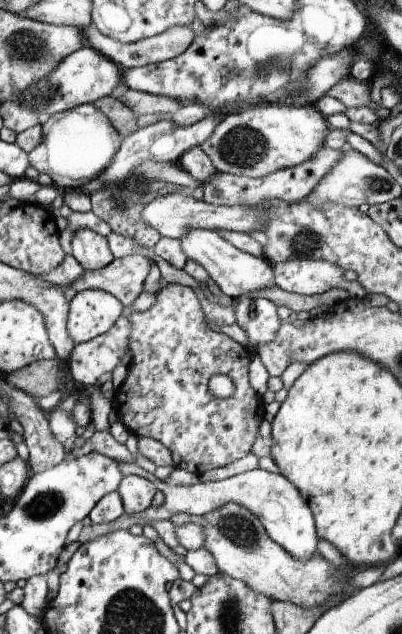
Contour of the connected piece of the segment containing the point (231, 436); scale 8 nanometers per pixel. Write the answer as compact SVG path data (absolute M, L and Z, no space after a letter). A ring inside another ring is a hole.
M166 284L156 293L156 303L150 309L130 312L130 318L133 319L129 344L132 359L120 389L114 391L112 402L113 410L130 434L162 442L173 453L174 468L186 469L197 476L250 454L264 417L264 407L248 385L250 357L242 343L236 343L236 339L232 341L230 332L222 335L206 327L200 303L188 285ZM220 372L228 373L234 383L234 395L228 399L218 399L208 391L208 381Z

